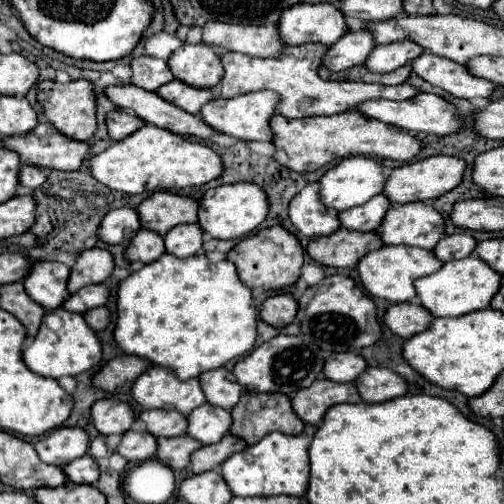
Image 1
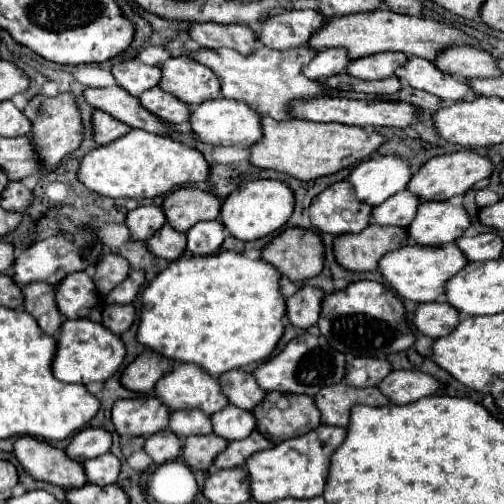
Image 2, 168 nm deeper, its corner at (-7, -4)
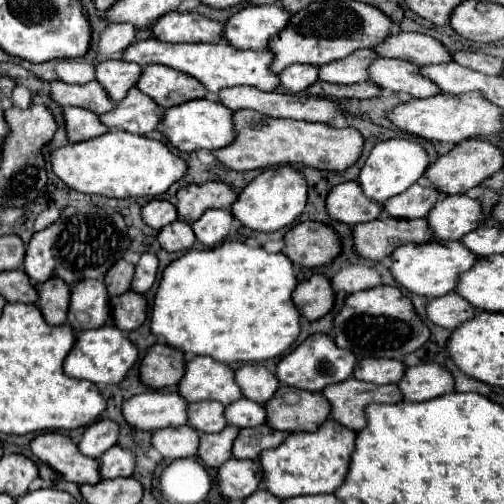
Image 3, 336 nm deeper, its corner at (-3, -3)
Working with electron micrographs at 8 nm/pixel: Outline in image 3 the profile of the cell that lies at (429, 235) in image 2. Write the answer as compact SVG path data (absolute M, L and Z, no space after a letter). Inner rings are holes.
M466 194L444 196L434 204L428 222L438 240L460 240L484 224L482 202Z

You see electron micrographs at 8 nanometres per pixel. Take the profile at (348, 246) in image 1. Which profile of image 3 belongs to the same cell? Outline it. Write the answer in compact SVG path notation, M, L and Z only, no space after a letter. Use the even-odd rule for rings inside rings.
M378 218L366 224L354 226L354 250L368 260L380 262L390 256L398 246L414 242L430 242L434 238L428 220L396 220L396 218Z

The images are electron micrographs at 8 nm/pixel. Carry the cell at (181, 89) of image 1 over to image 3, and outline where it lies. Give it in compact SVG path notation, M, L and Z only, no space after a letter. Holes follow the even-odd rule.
M130 88L126 98L104 116L98 116L100 122L108 128L122 128L132 134L148 134L158 128L162 108L152 104L152 98L144 96L140 90Z

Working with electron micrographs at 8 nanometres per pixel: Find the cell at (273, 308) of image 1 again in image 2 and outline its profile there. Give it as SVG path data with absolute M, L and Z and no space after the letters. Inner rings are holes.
M300 287L292 297L286 299L286 317L290 325L308 329L316 325L320 315L320 303L324 293L314 287Z

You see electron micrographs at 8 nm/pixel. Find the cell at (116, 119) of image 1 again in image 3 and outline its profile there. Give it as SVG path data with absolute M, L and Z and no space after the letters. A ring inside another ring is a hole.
M62 108L62 116L64 116L66 134L70 142L90 140L90 138L102 136L104 132L108 132L108 128L100 124L98 116L84 108Z

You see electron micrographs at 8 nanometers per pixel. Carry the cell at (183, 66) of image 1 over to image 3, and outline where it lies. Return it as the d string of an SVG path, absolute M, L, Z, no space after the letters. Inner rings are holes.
M158 64L144 66L136 88L150 96L158 106L172 108L190 100L206 98L208 90L192 80L192 76L184 76L172 68L164 68Z

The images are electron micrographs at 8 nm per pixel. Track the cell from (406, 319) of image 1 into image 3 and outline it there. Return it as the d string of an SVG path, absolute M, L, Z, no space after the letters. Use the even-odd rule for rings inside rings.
M456 292L430 300L426 310L428 310L428 318L434 324L448 330L456 330L462 322L470 320L476 314L476 308Z

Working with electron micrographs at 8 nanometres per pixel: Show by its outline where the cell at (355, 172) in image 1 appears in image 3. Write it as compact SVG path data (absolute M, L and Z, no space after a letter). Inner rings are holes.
M406 138L384 140L372 148L364 168L360 170L358 182L360 182L360 186L368 198L384 202L396 194L402 194L412 184L416 184L424 176L424 170L428 168L428 164L430 164L428 152L418 142L412 142Z

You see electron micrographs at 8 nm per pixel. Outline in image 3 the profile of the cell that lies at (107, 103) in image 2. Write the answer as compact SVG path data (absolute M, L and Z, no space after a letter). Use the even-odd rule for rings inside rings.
M54 80L48 82L48 94L58 106L80 106L94 114L104 114L116 106L96 80L82 86Z

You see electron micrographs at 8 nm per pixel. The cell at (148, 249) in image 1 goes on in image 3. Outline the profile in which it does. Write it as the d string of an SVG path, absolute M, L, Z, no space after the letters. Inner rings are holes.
M174 220L172 224L164 226L158 234L158 242L168 252L182 252L194 244L194 232L186 222Z

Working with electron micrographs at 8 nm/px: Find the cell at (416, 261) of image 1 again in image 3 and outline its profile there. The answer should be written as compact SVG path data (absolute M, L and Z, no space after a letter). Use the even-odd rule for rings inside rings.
M432 240L426 244L404 244L396 248L392 254L390 272L396 278L396 282L408 292L422 294L426 298L438 298L452 292L458 284L460 274L470 270L476 264L476 260L478 256L472 254L468 248L464 248L460 242Z

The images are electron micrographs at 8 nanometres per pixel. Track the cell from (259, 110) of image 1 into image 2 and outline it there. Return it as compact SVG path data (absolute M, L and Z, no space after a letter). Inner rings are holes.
M212 99L200 103L190 117L192 131L200 137L204 143L212 145L236 145L236 147L252 147L260 141L262 127L260 127L260 113L252 109L250 105L244 105L240 101L228 101L228 99Z

